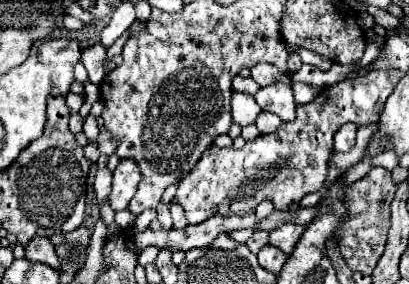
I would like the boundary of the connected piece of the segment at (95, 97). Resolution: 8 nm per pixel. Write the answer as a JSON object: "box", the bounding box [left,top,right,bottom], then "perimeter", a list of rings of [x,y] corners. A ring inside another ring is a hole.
{"box":[79,80,101,121],"perimeter":[[[87,80],[84,84],[84,91],[86,94],[86,100],[79,110],[83,121],[85,121],[88,116],[93,103],[101,99],[99,87],[93,84],[90,80]]]}

